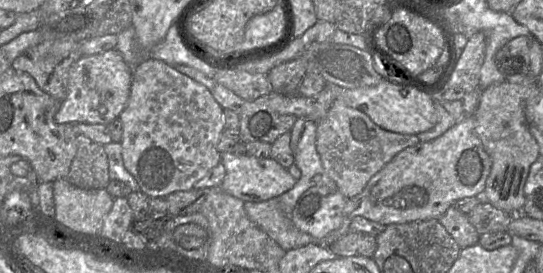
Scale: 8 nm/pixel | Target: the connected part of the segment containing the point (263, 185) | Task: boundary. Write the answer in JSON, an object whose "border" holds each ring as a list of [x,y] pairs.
{"border":[[[221,153],[221,162],[225,167],[225,177],[220,187],[228,194],[244,202],[263,202],[289,191],[296,180],[272,158],[257,158],[248,154]]]}

